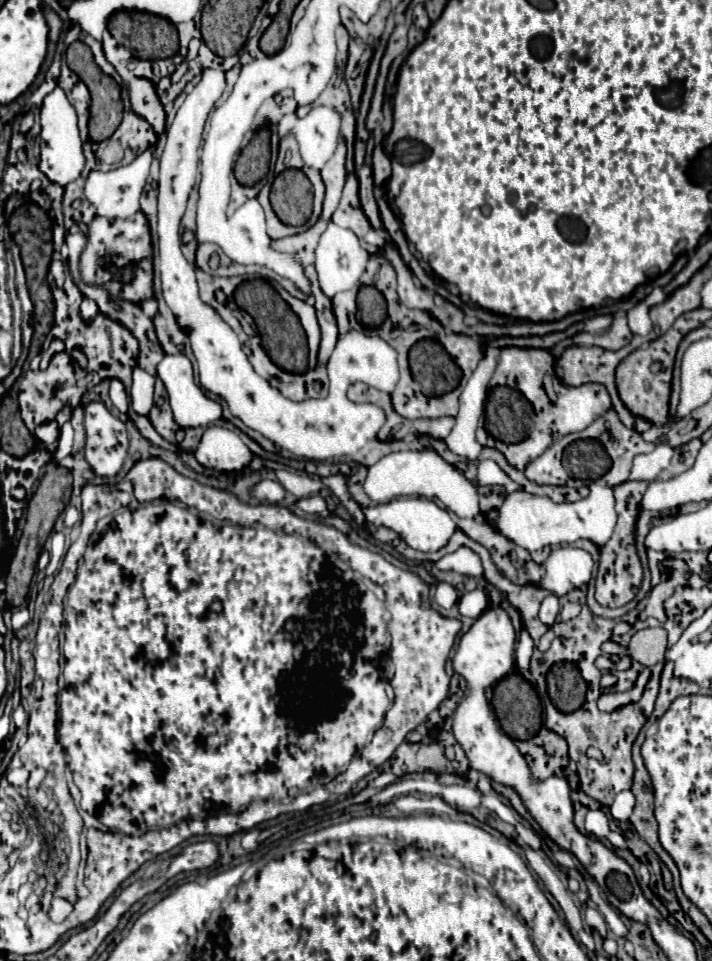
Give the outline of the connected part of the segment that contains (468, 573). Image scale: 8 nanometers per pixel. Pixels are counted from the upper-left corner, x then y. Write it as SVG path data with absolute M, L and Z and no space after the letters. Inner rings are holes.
M460 547L458 551L454 553L448 553L444 555L436 567L440 571L456 571L464 577L474 577L474 575L482 575L482 563L480 563L480 557L476 553L472 553L470 549L466 547Z

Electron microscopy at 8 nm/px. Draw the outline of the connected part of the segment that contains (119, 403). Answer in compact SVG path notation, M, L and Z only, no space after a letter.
M112 379L110 381L110 401L114 403L114 407L120 411L120 413L126 413L128 411L128 395L126 395L126 389L120 381Z

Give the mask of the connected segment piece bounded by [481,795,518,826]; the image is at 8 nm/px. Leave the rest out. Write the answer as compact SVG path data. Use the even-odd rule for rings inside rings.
M487 796L488 798L481 798L481 806L490 810L499 819L510 823L514 826L518 826L518 821L516 820L516 813L511 806L506 805L501 798Z

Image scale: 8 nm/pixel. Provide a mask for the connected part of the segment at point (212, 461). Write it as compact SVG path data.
M208 427L194 455L202 467L220 473L242 471L250 467L254 459L252 451L242 443L242 439L224 427Z

